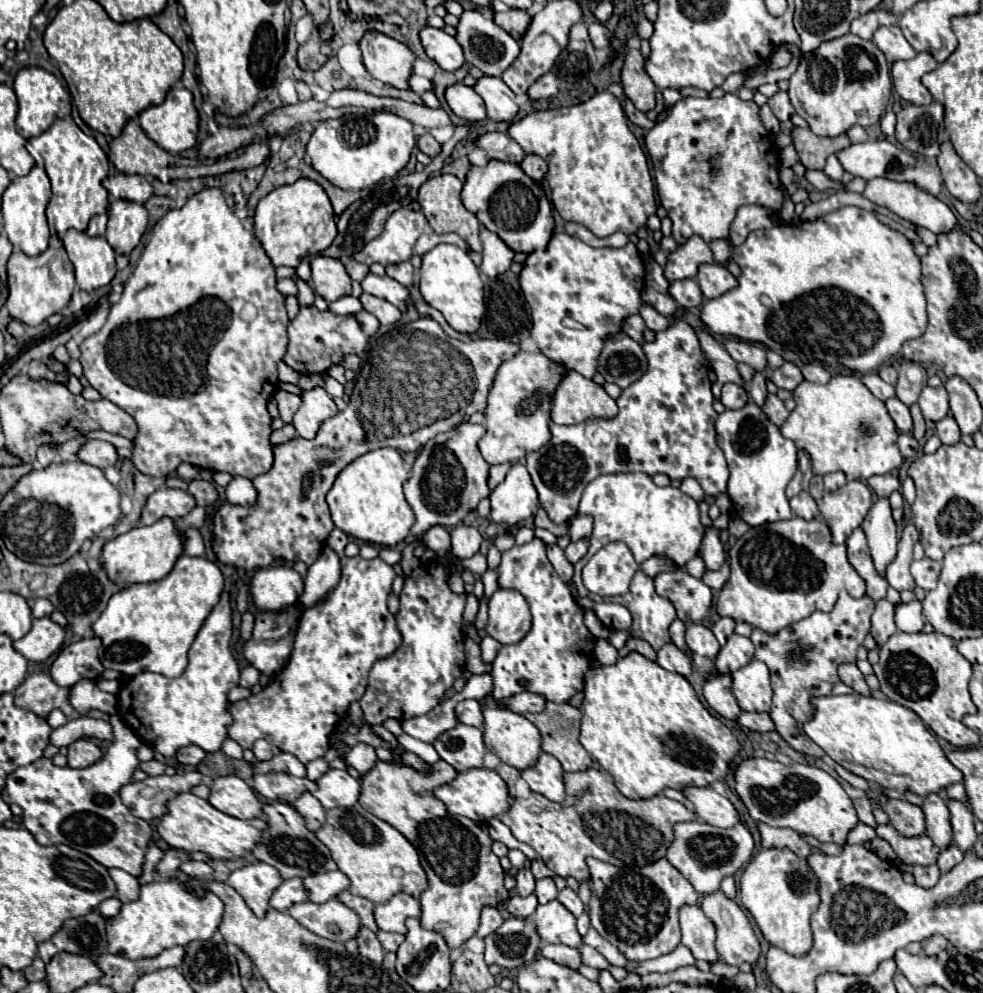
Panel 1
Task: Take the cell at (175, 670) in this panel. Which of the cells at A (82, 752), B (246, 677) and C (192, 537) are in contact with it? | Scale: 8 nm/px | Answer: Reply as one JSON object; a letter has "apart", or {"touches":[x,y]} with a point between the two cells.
{"A":"apart","B":"apart","C":{"touches":[194,556]}}

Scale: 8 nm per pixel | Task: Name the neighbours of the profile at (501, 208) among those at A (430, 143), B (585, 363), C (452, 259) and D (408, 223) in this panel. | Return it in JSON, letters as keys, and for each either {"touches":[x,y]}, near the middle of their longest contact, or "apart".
{"A":"apart","B":{"touches":[545,247]},"C":"apart","D":"apart"}

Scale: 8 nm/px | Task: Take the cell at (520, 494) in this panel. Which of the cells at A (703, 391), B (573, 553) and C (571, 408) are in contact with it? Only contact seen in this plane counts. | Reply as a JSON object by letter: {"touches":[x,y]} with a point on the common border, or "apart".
{"A":{"touches":[532,482]},"B":"apart","C":"apart"}

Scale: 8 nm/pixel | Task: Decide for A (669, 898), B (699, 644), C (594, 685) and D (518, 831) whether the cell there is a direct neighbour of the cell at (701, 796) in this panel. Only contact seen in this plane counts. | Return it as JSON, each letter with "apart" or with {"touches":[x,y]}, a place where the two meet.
{"A":"apart","B":"apart","C":{"touches":[696,786]},"D":{"touches":[696,813]}}

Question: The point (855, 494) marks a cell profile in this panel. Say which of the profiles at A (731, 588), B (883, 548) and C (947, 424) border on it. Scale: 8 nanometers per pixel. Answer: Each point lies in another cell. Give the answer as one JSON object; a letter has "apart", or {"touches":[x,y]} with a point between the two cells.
{"A":{"touches":[830,531]},"B":{"touches":[867,513]},"C":"apart"}

